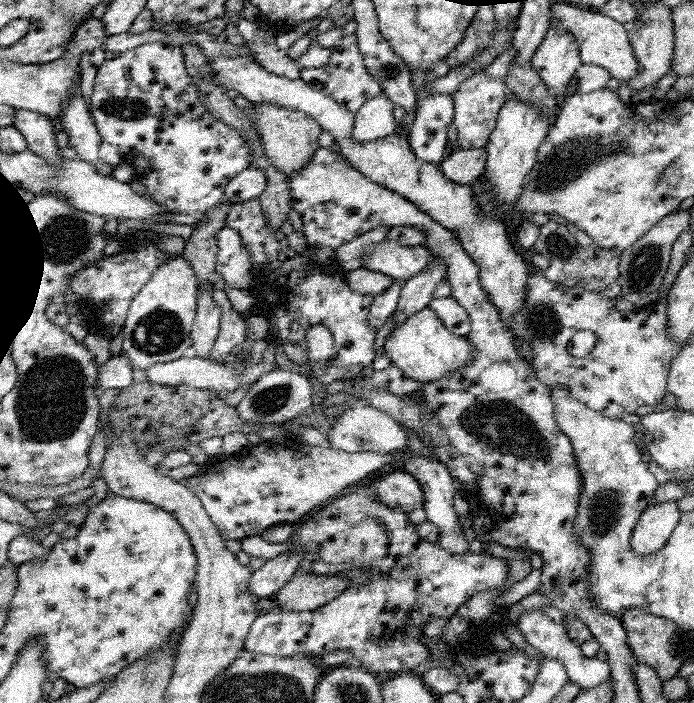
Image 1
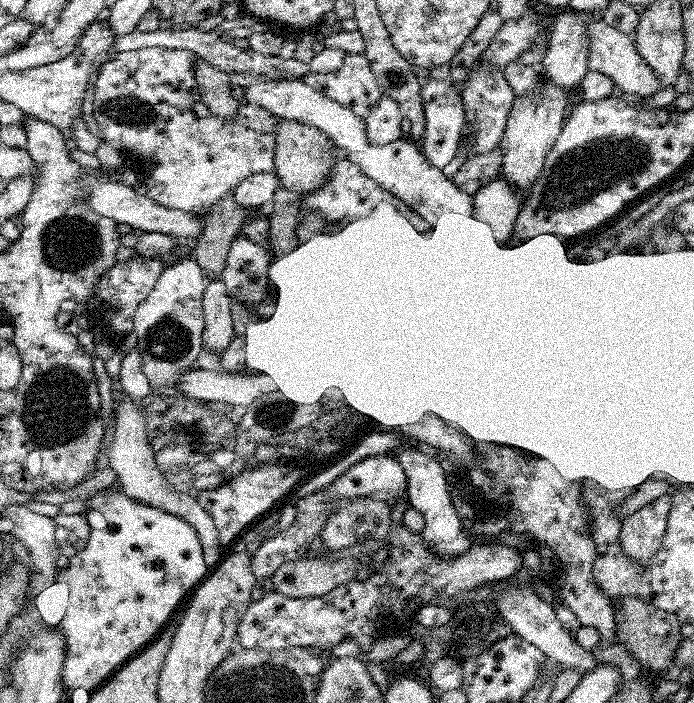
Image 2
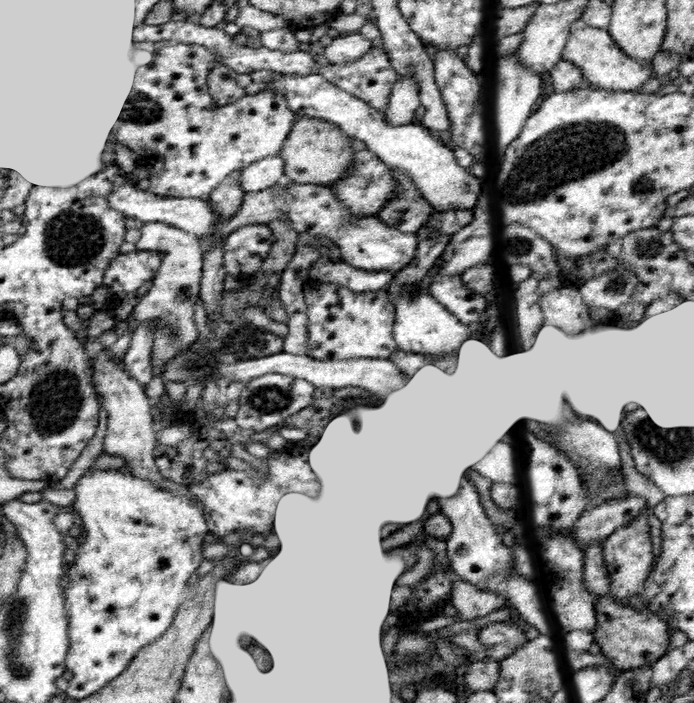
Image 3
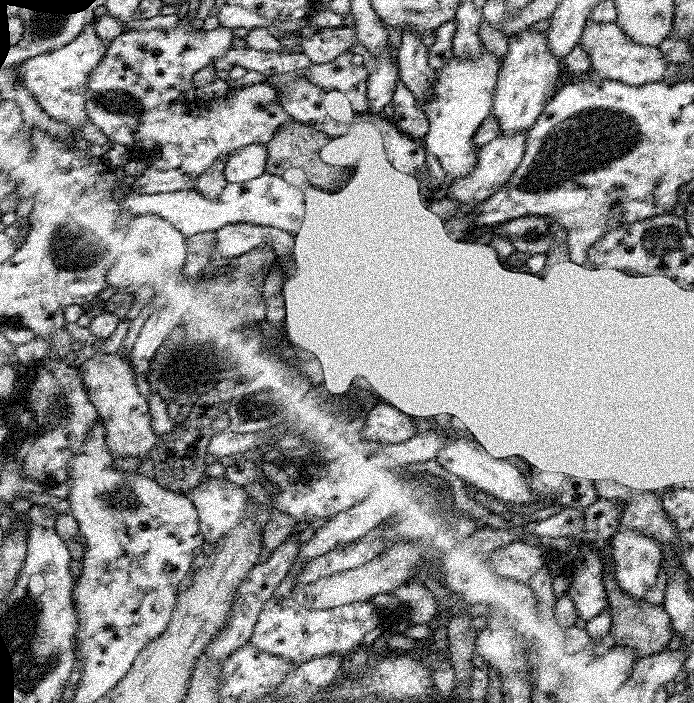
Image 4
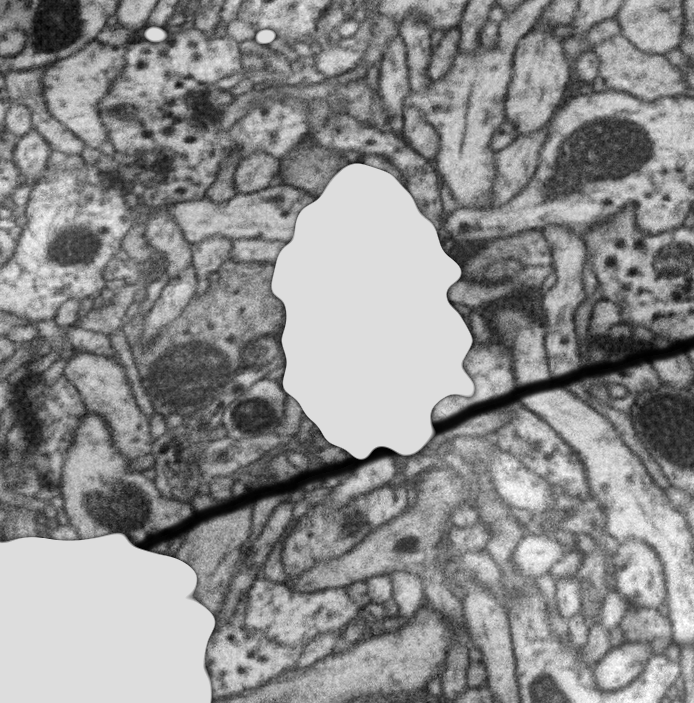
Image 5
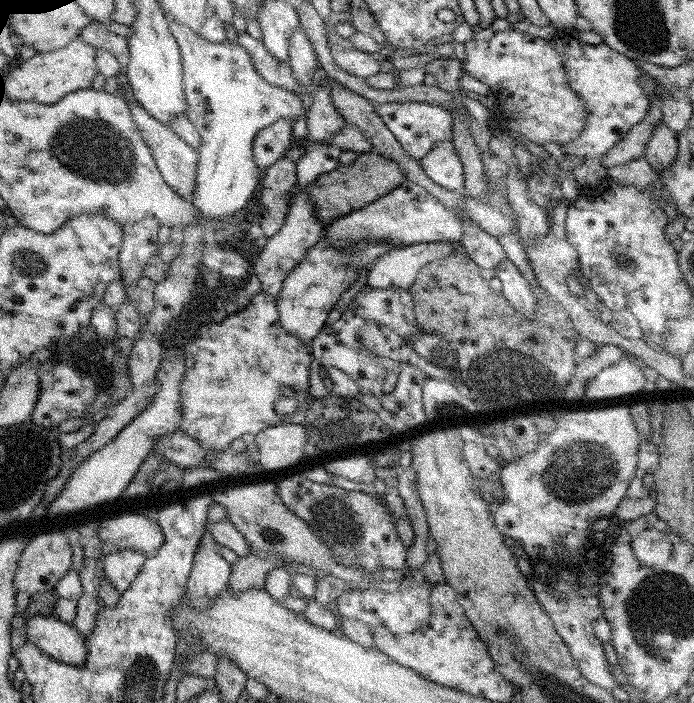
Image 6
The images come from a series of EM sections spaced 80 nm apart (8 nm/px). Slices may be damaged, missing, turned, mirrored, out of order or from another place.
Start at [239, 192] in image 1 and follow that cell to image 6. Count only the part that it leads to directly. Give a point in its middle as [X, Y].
[441, 164]

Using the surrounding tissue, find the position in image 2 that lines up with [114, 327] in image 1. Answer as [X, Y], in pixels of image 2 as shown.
[120, 334]

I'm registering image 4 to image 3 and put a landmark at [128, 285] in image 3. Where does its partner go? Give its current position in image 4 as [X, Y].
[130, 290]

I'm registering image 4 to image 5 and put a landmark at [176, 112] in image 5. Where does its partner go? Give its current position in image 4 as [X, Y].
[167, 100]

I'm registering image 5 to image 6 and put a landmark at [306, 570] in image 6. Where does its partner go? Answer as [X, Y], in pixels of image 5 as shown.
[378, 576]

